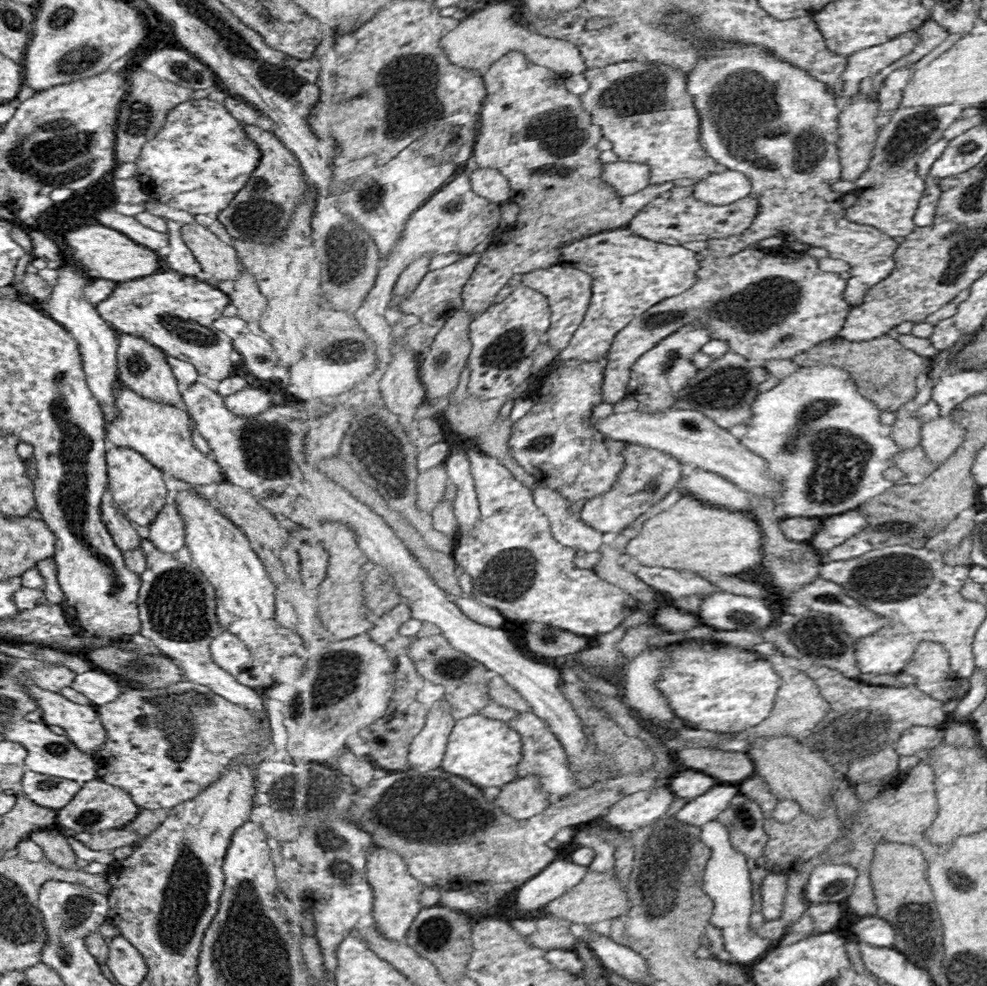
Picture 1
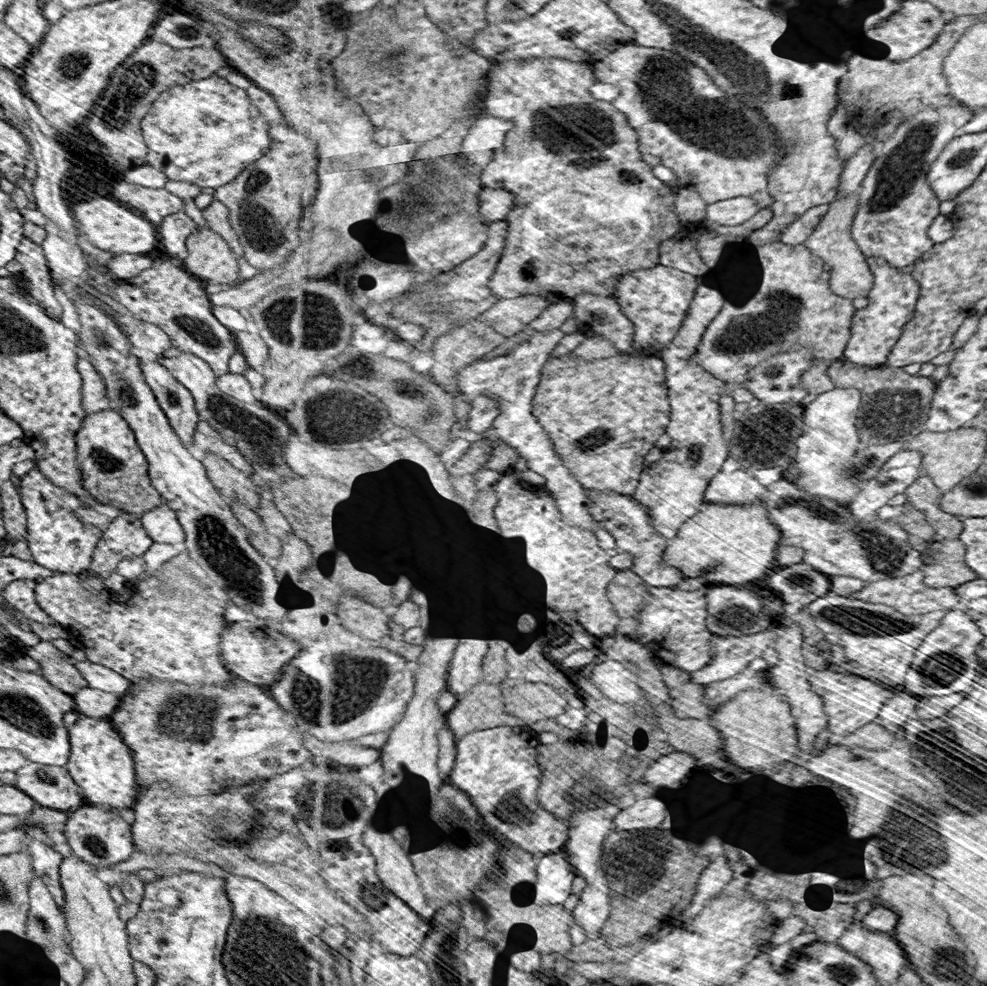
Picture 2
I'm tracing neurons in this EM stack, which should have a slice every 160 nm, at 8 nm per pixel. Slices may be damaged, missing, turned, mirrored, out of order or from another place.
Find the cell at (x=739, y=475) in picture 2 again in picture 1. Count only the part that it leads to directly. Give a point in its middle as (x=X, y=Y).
(x=716, y=490)

